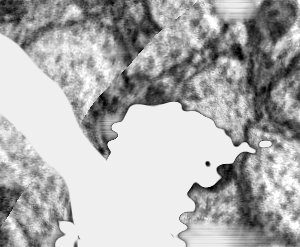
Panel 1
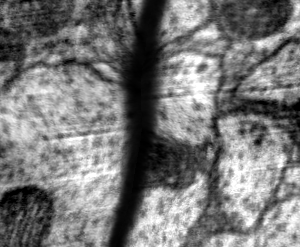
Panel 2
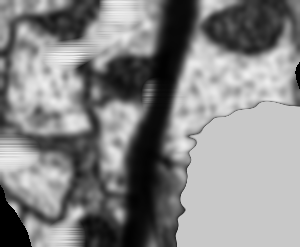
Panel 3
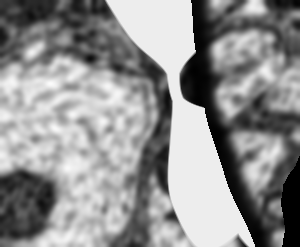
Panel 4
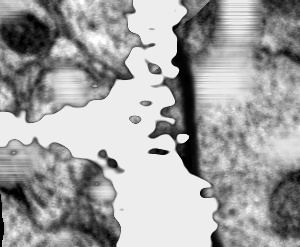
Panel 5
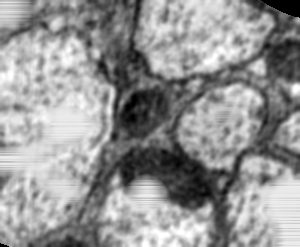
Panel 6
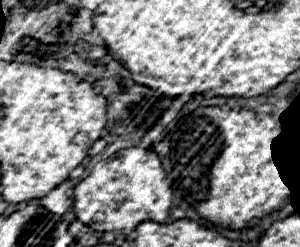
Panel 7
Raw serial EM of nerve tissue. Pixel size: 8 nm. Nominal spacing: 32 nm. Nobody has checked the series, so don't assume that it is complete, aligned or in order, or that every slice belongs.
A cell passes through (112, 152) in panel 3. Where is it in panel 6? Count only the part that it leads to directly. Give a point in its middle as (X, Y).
(213, 130)

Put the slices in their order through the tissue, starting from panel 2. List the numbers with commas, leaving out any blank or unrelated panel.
2, 3, 6, 4, 7, 5, 1

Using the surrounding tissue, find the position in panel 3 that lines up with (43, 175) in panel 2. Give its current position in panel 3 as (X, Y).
(245, 67)

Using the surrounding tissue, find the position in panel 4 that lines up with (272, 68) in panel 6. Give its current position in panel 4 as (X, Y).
(273, 3)

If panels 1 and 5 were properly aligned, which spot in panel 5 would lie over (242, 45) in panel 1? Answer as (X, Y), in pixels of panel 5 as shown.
(56, 58)

